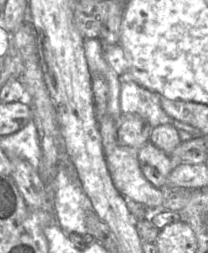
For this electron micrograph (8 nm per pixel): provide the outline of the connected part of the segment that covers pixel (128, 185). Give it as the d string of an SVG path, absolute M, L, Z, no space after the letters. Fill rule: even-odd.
M120 145L105 155L112 183L126 200L134 201L146 208L155 208L165 200L163 189L154 187L144 177L137 150Z

